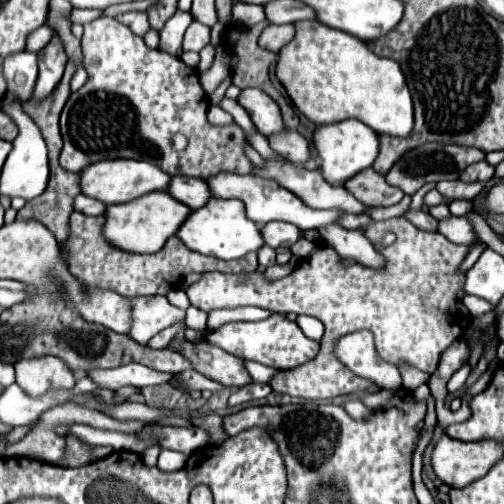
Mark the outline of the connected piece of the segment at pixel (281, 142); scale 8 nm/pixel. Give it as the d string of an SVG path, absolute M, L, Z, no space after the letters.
M287 130L283 134L271 136L269 146L277 154L281 154L283 158L287 158L289 162L295 162L295 164L305 164L311 158L309 142L297 130Z

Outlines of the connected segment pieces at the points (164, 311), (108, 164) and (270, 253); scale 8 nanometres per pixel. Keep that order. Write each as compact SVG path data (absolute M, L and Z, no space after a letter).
M135 296L127 300L133 320L129 336L139 344L147 344L157 332L185 320L185 310L169 304L165 296Z
M101 160L99 164L89 164L81 172L81 192L97 198L105 204L125 204L131 202L143 194L149 192L167 192L169 190L169 180L171 176L167 172L161 172L155 164L147 164L145 160Z
M265 246L265 248L261 248L257 254L259 254L259 270L265 270L265 268L277 264L277 260L275 260L275 250L273 250L273 248Z

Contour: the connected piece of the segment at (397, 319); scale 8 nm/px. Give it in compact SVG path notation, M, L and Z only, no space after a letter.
M403 216L391 218L387 222L373 222L365 228L365 234L373 244L377 244L377 240L387 230L393 230L397 234L397 240L381 252L387 258L385 272L357 264L345 268L341 266L337 252L329 246L323 246L281 280L267 282L259 272L239 276L207 272L201 280L187 288L187 296L193 306L205 312L215 308L259 306L269 312L295 312L315 316L325 324L321 354L317 354L303 366L281 370L271 380L271 388L281 394L307 400L329 400L333 396L369 388L369 380L363 380L349 372L349 368L345 368L333 354L333 342L339 336L357 330L369 330L373 334L375 348L387 362L409 362L419 370L433 374L441 352L461 334L465 334L471 322L467 308L461 306L461 300L465 296L465 274L457 272L459 264L467 256L467 246L453 244L439 232L419 230Z

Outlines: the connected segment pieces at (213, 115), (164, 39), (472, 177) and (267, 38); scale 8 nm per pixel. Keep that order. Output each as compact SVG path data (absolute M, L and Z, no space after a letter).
M211 106L209 112L207 112L207 120L213 124L213 126L229 126L233 124L233 116L225 110L221 110L219 106Z
M177 10L167 22L165 22L165 26L161 28L161 32L159 32L159 48L161 50L165 50L165 52L171 52L173 56L181 56L181 52L183 52L183 48L181 48L181 44L183 44L183 34L185 34L185 30L189 28L189 24L193 22L193 16L189 14L189 12L181 12L181 10Z
M487 160L475 162L469 168L465 168L465 172L461 174L461 180L465 182L487 182L491 180L495 174L495 166L491 166Z
M269 24L263 34L259 36L259 46L271 52L279 52L287 42L291 42L295 36L295 26L293 24L285 24L285 26L275 26Z

